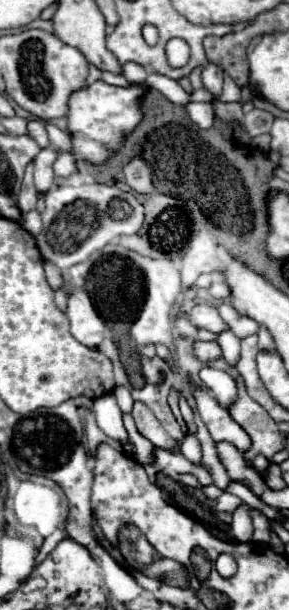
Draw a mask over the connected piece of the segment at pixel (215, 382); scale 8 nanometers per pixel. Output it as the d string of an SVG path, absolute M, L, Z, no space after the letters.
M205 366L205 368L201 368L199 378L201 378L201 382L213 392L215 400L217 400L225 410L229 410L229 408L237 402L239 392L237 392L235 378L229 376L227 372L217 370L217 368L213 368L213 366Z

